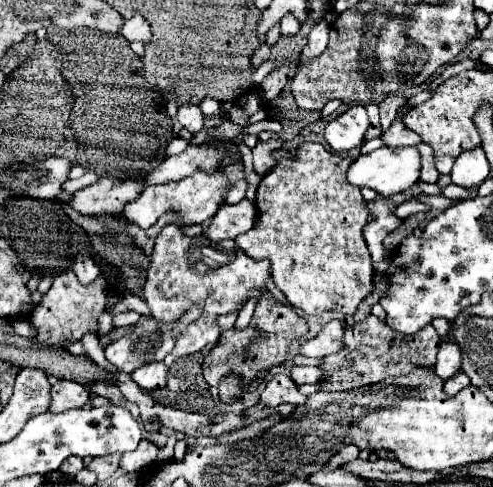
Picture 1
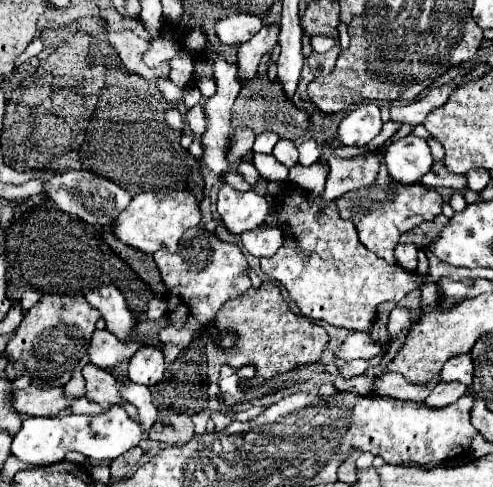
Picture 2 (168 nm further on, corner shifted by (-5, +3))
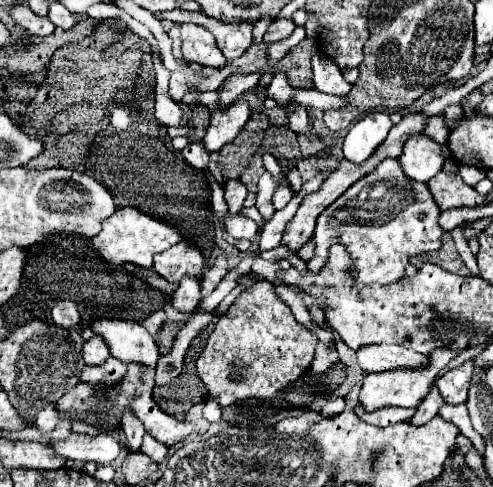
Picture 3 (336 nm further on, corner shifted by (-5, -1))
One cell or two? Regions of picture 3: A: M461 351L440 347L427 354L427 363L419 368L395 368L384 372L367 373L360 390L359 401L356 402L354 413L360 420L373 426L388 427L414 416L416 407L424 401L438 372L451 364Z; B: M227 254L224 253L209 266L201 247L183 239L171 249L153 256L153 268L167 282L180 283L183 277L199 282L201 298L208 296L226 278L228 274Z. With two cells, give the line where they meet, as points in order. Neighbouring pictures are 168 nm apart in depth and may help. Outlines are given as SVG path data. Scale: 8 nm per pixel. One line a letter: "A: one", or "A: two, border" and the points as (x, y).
A: two, border (359, 401), (368, 411), (383, 405), (415, 408)
B: one

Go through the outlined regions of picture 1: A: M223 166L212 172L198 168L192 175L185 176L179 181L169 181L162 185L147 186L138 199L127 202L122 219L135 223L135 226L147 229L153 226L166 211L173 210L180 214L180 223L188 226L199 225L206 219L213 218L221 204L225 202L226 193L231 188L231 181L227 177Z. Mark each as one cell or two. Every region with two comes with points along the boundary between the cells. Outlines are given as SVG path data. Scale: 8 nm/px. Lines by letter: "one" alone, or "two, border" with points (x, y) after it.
A: one

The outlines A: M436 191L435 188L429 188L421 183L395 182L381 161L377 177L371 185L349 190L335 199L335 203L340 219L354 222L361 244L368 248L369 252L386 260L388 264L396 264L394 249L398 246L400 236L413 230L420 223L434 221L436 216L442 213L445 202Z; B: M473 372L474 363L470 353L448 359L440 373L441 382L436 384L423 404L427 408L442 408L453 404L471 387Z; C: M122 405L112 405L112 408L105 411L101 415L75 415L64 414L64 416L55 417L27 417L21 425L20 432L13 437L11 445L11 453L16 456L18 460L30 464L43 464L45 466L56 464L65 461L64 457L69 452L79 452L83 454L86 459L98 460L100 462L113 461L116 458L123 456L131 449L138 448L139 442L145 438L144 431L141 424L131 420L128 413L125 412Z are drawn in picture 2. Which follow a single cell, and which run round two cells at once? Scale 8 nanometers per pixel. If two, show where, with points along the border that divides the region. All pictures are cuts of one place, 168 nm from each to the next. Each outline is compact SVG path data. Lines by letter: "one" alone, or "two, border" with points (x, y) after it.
A: one
B: two, border (441, 381), (457, 381), (469, 387)
C: one

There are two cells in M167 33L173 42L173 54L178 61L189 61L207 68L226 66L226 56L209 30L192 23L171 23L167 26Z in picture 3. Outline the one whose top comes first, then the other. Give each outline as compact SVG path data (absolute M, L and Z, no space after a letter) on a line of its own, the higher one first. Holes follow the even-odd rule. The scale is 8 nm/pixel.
M168 24L167 33L173 42L173 54L178 61L184 61L184 57L181 56L181 24Z
M192 23L181 24L181 56L184 61L207 68L226 66L226 56L220 51L216 38L209 30Z

